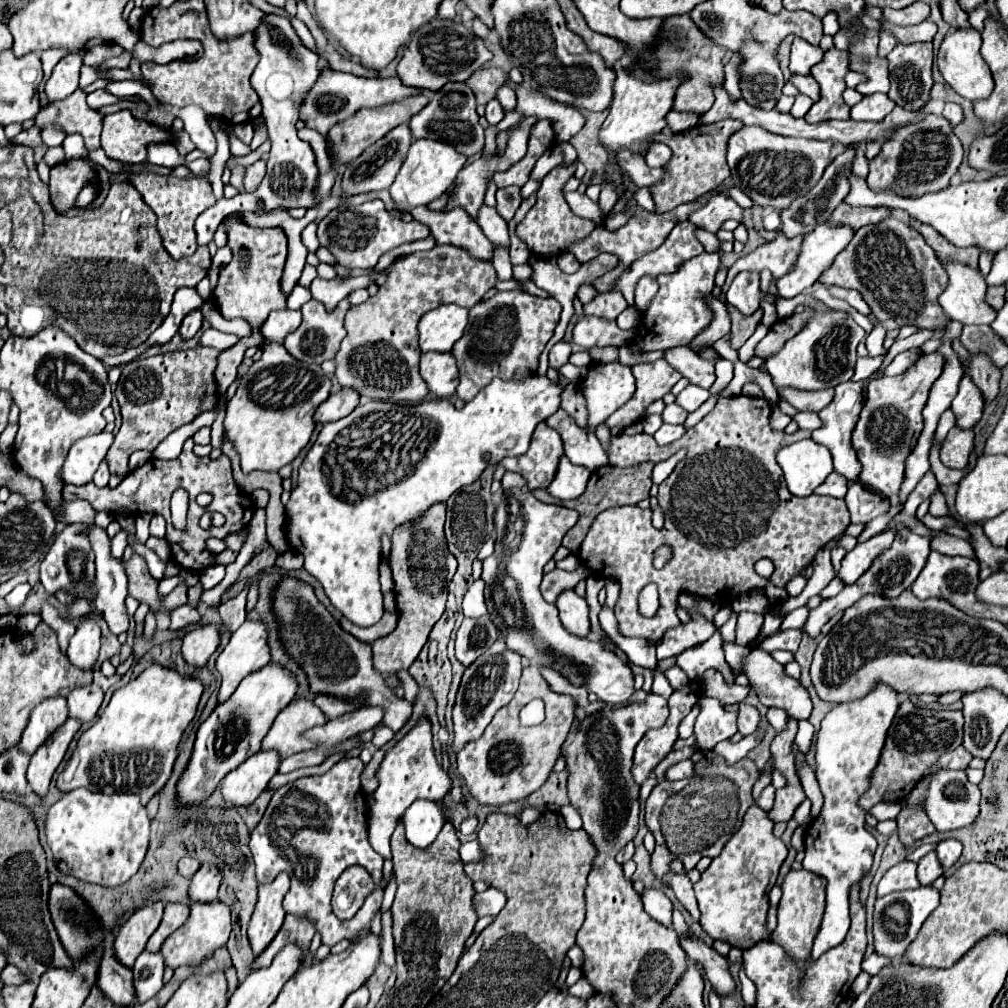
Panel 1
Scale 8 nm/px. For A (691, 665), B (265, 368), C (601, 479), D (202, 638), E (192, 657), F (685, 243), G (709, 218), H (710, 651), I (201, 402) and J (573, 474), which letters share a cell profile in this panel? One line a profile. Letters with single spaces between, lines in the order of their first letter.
A H
B
C
D E
F
G
I
J

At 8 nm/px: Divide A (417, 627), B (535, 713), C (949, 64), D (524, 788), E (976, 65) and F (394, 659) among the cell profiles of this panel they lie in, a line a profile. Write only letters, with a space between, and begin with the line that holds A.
A F
B
C E
D

